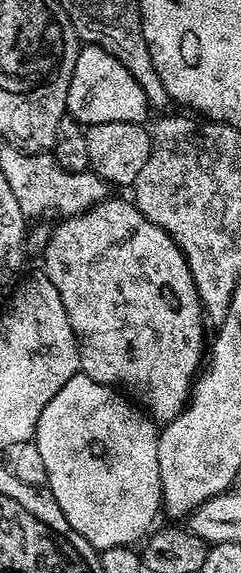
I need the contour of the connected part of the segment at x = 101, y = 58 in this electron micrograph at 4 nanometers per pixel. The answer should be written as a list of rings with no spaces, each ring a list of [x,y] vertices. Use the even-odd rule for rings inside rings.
[[[92,45],[82,46],[78,50],[75,69],[71,73],[71,85],[67,93],[67,111],[82,125],[106,123],[107,121],[127,121],[128,123],[144,124],[146,122],[145,118],[151,114],[149,102],[139,85],[139,81],[135,81],[133,74],[115,56],[104,51],[102,47]]]

